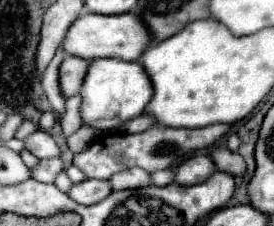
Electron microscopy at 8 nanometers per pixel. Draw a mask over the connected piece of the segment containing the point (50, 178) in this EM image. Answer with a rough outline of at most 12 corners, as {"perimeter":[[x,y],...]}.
{"perimeter":[[43,159],[33,169],[33,179],[53,183],[63,171],[63,161]]}

